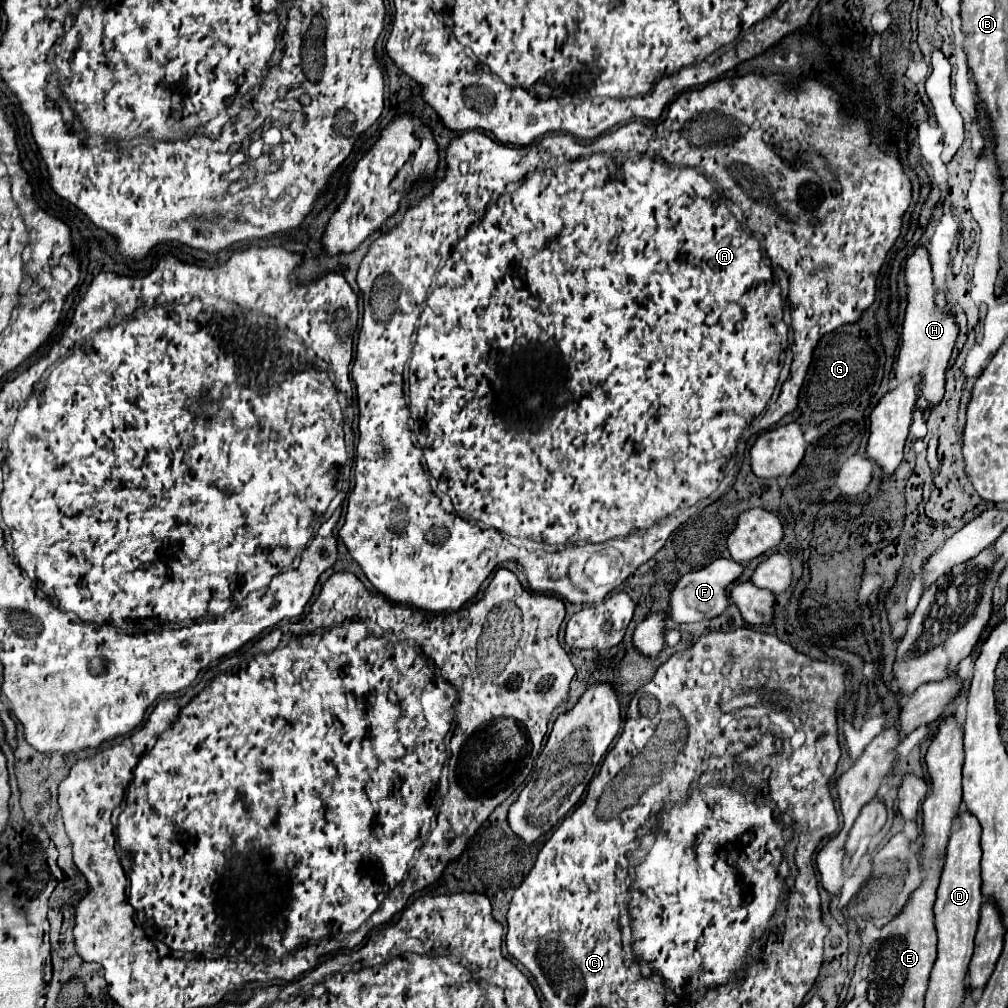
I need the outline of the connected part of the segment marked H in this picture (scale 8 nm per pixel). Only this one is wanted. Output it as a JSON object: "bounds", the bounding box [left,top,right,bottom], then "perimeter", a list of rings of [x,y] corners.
{"bounds":[866,244,958,478],"perimeter":[[[924,244],[916,246],[914,252],[906,260],[904,268],[906,280],[906,314],[900,332],[900,348],[898,348],[898,362],[894,370],[894,378],[898,386],[888,390],[878,404],[870,410],[870,436],[866,444],[866,456],[880,466],[882,476],[890,478],[898,464],[902,462],[904,440],[908,436],[908,426],[912,422],[912,414],[920,398],[928,402],[928,410],[938,406],[944,398],[946,386],[946,368],[954,352],[954,344],[958,338],[958,324],[956,314],[950,310],[950,304],[942,308],[936,304],[938,290],[934,286],[932,264]]]}

